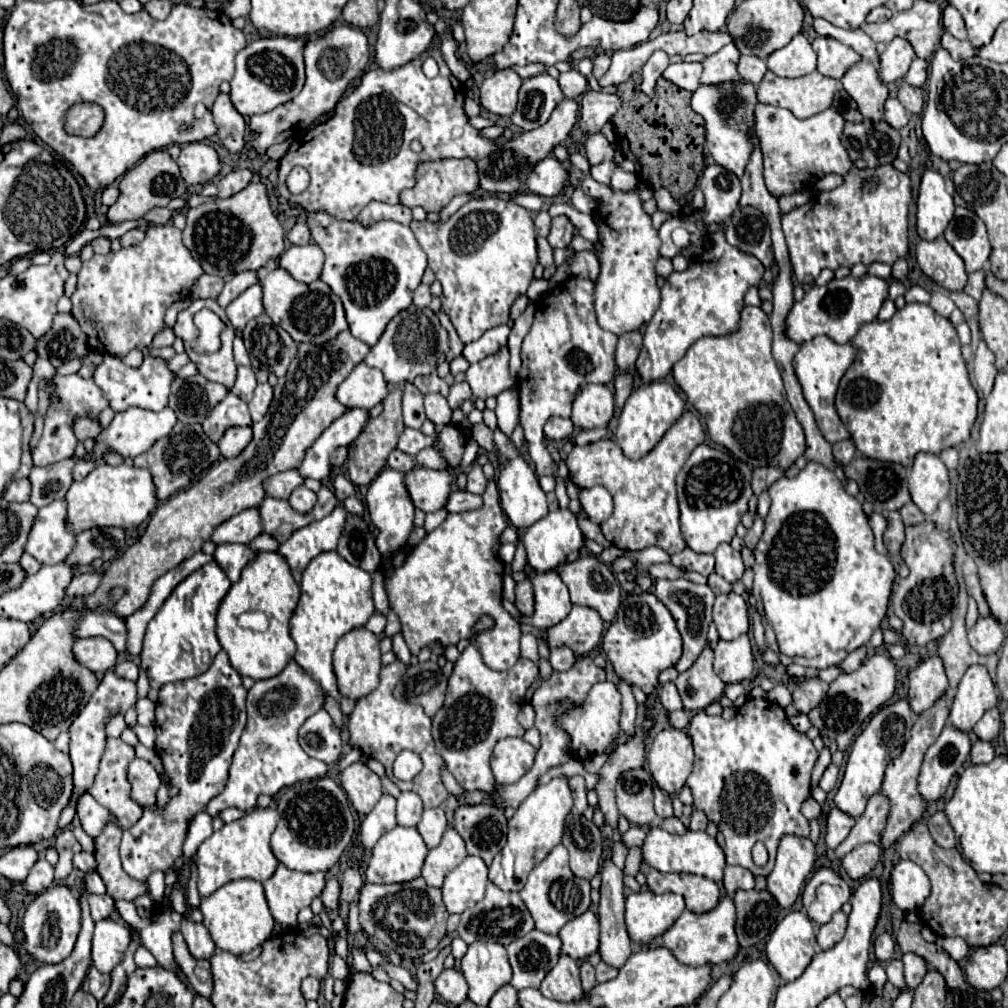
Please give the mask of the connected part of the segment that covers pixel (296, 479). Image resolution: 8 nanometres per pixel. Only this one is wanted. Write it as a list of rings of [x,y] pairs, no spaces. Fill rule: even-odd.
[[[294,468],[294,470],[286,470],[286,472],[280,472],[276,476],[270,476],[264,484],[266,488],[266,496],[276,496],[276,498],[290,498],[292,490],[302,486],[304,484],[304,476]]]

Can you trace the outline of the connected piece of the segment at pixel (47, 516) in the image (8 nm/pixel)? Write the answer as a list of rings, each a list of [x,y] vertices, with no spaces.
[[[56,500],[38,510],[34,526],[28,534],[24,552],[34,556],[40,564],[58,564],[62,562],[74,546],[74,536],[64,524],[66,504]]]

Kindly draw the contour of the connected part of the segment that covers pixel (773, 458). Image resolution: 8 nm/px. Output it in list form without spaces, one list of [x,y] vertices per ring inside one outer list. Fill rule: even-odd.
[[[744,306],[738,330],[726,336],[704,336],[694,342],[682,360],[672,366],[676,384],[706,422],[712,442],[728,448],[750,468],[776,466],[786,470],[804,454],[804,430],[784,392],[778,366],[772,358],[770,318],[758,306]]]

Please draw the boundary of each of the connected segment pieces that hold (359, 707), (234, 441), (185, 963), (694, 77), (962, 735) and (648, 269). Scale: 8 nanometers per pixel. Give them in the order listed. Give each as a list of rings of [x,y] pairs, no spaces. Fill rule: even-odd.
[[[396,660],[388,666],[382,666],[378,688],[374,692],[370,692],[368,696],[360,698],[356,702],[354,712],[348,718],[350,746],[360,748],[368,758],[382,762],[386,768],[386,776],[400,788],[400,792],[416,792],[422,798],[424,808],[436,808],[436,806],[442,806],[446,802],[446,798],[450,796],[450,792],[444,788],[444,784],[440,780],[440,766],[444,762],[442,762],[442,756],[436,752],[436,746],[434,746],[434,740],[430,734],[430,718],[424,714],[424,710],[420,706],[414,706],[408,702],[398,702],[392,696],[392,688],[396,686],[396,682],[400,680],[400,674],[404,674],[404,672],[406,672],[406,666],[400,660]],[[402,750],[416,752],[424,764],[420,774],[414,776],[414,780],[410,780],[410,782],[402,782],[402,780],[394,778],[394,774],[392,774],[392,762]]]
[[[228,428],[228,432],[222,436],[222,440],[218,442],[218,448],[222,452],[224,458],[232,458],[238,456],[252,440],[252,428]]]
[[[180,932],[172,934],[172,950],[174,950],[174,958],[180,964],[180,968],[184,970],[188,982],[192,984],[192,990],[204,998],[210,998],[212,994],[212,970],[210,970],[210,962],[208,960],[194,960],[188,952],[188,946],[182,938]]]
[[[678,62],[678,64],[670,64],[664,70],[664,78],[672,84],[676,84],[682,90],[690,90],[694,92],[700,86],[700,76],[702,76],[702,64],[694,62]]]
[[[946,724],[938,740],[928,748],[920,770],[920,794],[930,802],[944,796],[952,776],[970,756],[970,736],[952,724]]]
[[[592,176],[582,182],[582,190],[600,200],[598,210],[594,210],[594,222],[602,234],[600,266],[602,272],[596,280],[594,308],[600,328],[622,336],[630,330],[642,328],[660,306],[660,290],[656,286],[654,264],[658,260],[660,238],[650,224],[650,216],[642,210],[642,200],[634,192],[614,190],[610,186],[598,184]]]

